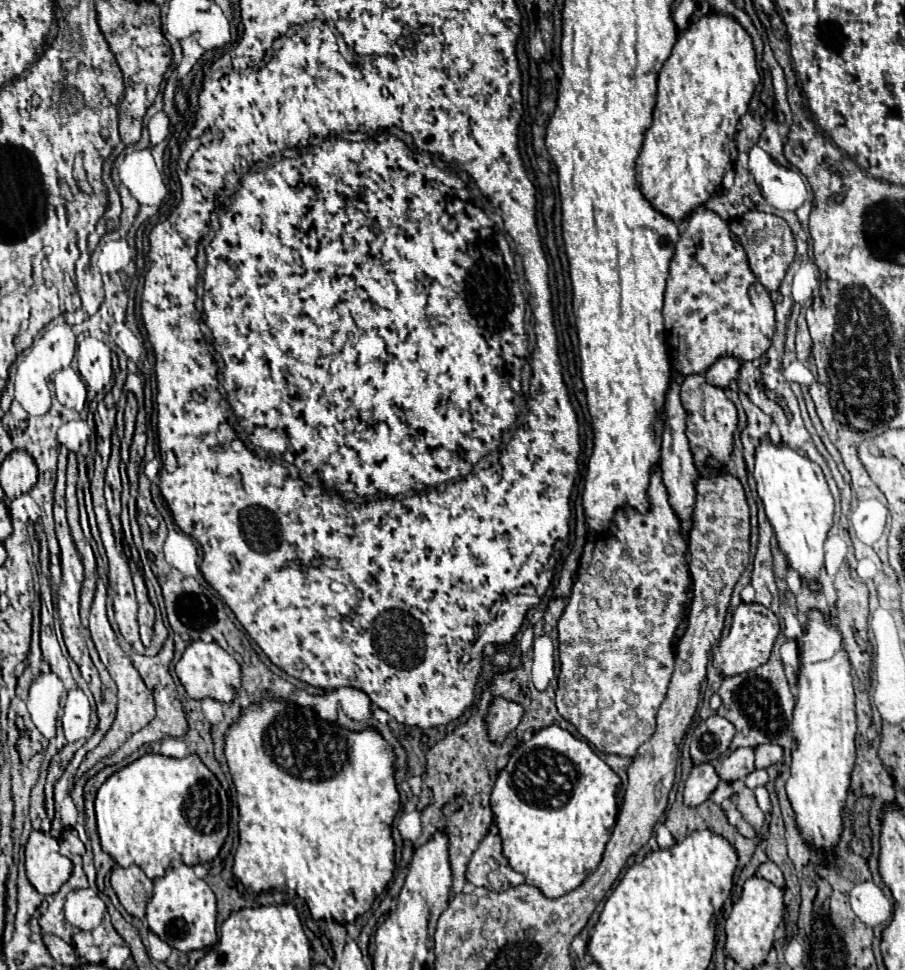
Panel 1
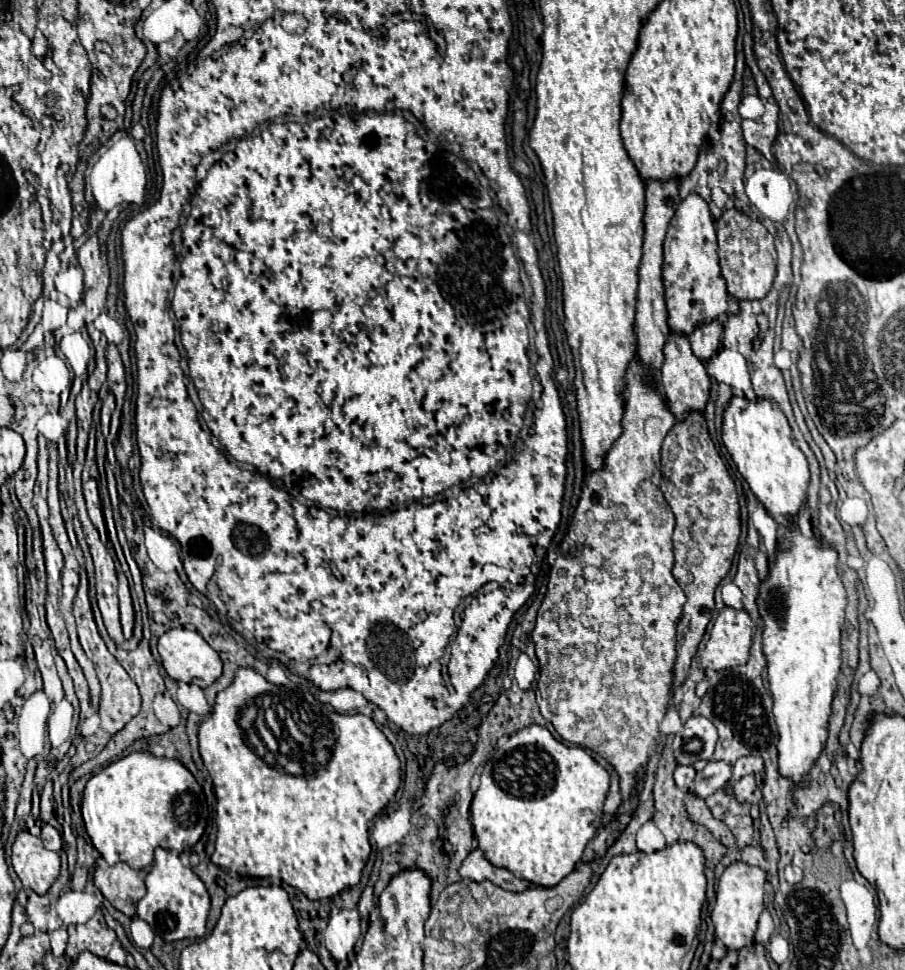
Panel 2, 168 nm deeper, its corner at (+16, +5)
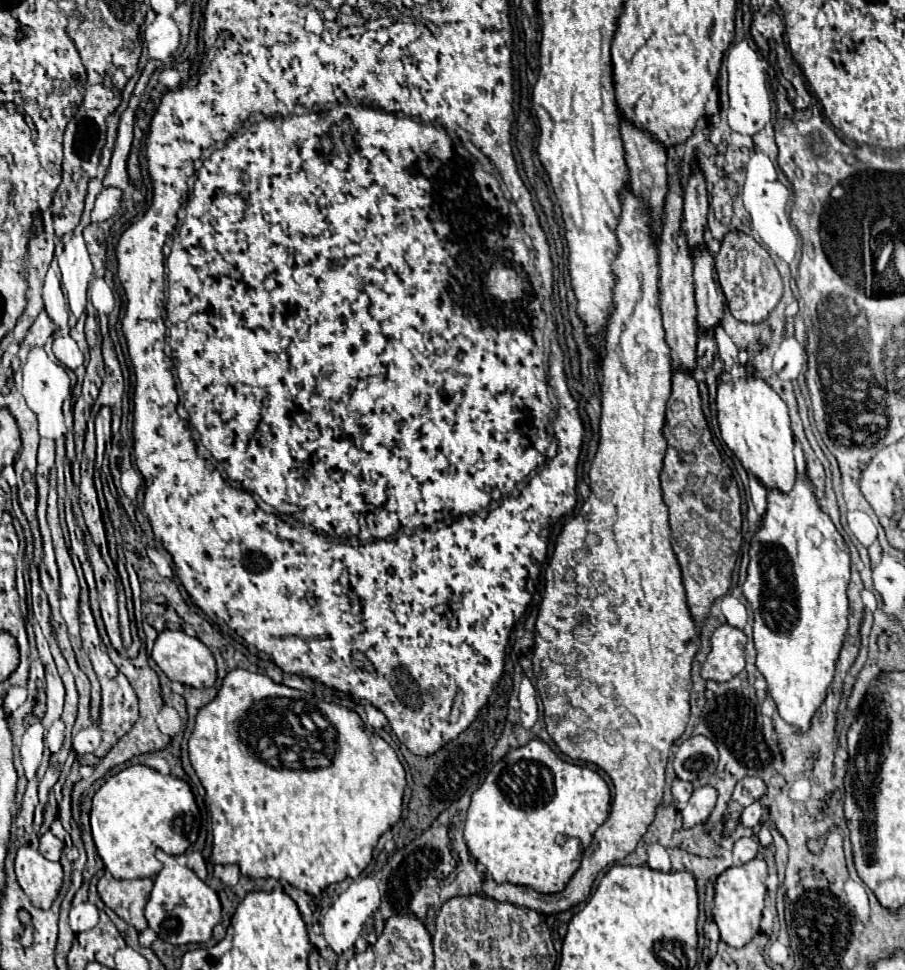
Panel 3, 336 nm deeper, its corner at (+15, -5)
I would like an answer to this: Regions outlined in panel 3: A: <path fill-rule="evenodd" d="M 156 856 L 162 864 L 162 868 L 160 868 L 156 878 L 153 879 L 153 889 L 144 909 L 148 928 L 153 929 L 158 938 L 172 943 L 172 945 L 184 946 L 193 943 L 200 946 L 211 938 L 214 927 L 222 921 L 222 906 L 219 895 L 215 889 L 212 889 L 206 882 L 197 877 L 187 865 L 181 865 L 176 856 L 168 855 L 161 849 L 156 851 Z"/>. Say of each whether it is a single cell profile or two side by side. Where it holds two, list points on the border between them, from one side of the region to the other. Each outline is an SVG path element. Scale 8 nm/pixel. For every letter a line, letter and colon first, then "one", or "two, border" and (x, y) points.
A: one

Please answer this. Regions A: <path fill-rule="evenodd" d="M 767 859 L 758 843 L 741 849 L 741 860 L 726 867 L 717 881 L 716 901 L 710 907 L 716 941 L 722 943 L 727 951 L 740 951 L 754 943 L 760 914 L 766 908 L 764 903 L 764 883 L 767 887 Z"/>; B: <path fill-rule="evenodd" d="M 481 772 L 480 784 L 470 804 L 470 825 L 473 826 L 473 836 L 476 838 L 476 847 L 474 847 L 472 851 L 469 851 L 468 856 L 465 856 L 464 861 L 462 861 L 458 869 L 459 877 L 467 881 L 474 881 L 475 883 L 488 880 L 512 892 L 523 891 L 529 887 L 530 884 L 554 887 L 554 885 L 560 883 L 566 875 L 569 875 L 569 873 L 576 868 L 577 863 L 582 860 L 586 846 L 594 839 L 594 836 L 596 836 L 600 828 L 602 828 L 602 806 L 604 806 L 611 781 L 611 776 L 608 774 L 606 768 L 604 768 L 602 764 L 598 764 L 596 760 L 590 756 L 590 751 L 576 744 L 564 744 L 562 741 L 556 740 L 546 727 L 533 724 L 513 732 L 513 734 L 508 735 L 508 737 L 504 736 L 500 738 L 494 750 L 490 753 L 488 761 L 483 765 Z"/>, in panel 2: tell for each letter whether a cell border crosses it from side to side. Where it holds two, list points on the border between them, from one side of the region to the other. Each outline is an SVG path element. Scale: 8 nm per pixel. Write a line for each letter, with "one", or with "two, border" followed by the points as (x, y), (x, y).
A: two, border (740, 861), (753, 865), (765, 869)
B: two, border (476, 847), (494, 865), (507, 868), (515, 876), (524, 878), (531, 883)

